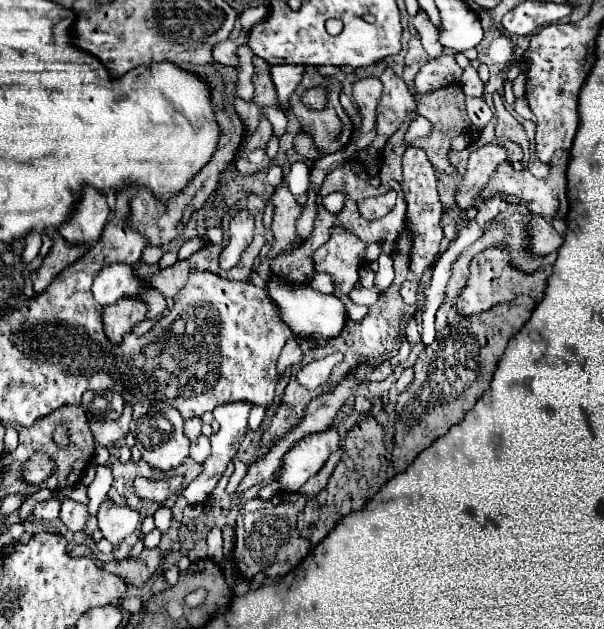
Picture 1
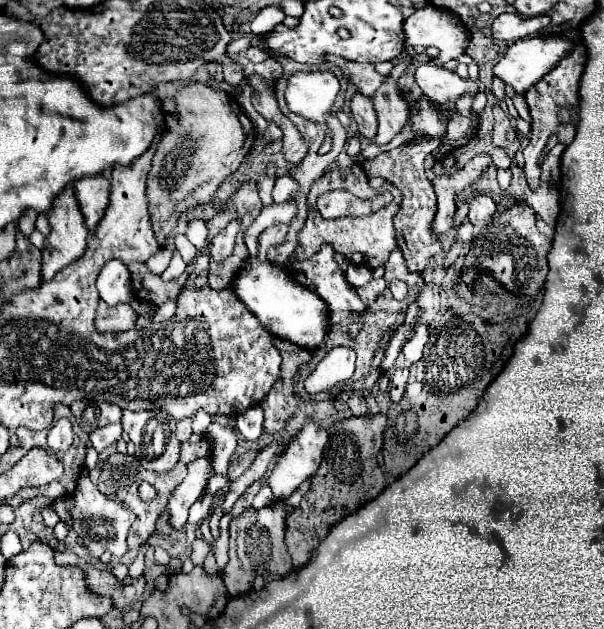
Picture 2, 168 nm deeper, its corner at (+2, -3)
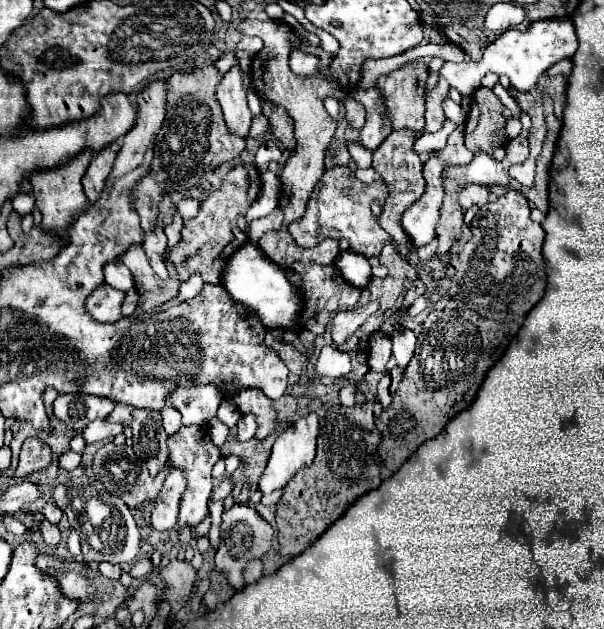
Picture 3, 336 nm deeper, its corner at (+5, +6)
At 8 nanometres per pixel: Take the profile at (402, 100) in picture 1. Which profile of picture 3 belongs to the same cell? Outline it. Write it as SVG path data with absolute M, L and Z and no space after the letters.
M354 88L350 90L350 94L354 100L362 102L366 106L366 126L360 130L360 140L362 146L368 150L376 150L376 146L380 146L388 134L392 132L392 122L386 114L386 106L384 106L384 98L380 94L378 88Z

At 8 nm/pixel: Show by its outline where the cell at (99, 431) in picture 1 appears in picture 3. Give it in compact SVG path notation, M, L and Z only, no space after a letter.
M100 420L100 422L92 422L82 430L82 436L88 444L92 442L102 442L102 440L112 440L116 434L120 434L124 430L122 424L114 424L108 420Z

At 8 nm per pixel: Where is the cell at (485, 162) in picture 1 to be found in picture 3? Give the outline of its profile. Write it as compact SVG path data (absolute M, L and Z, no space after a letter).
M440 152L430 154L430 158L424 164L424 180L426 180L426 192L420 198L420 202L414 202L402 218L404 230L408 230L408 236L412 238L412 244L416 248L432 242L436 238L436 224L440 220L440 206L444 200L444 186L442 186L442 172L446 170L448 162Z

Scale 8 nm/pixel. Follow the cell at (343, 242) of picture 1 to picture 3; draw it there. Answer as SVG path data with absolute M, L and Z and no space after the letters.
M294 262L292 268L302 276L302 296L304 296L304 312L302 316L306 316L306 330L312 330L314 334L324 334L326 324L330 322L330 318L340 312L340 310L352 310L356 308L358 300L360 300L360 288L350 286L340 272L336 270L334 264L328 266L320 266L316 262Z

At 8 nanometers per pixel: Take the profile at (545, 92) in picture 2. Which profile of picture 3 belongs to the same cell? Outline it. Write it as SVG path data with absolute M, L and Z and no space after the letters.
M562 60L558 64L554 64L552 68L548 68L548 76L564 76L568 78L572 72L572 60Z

